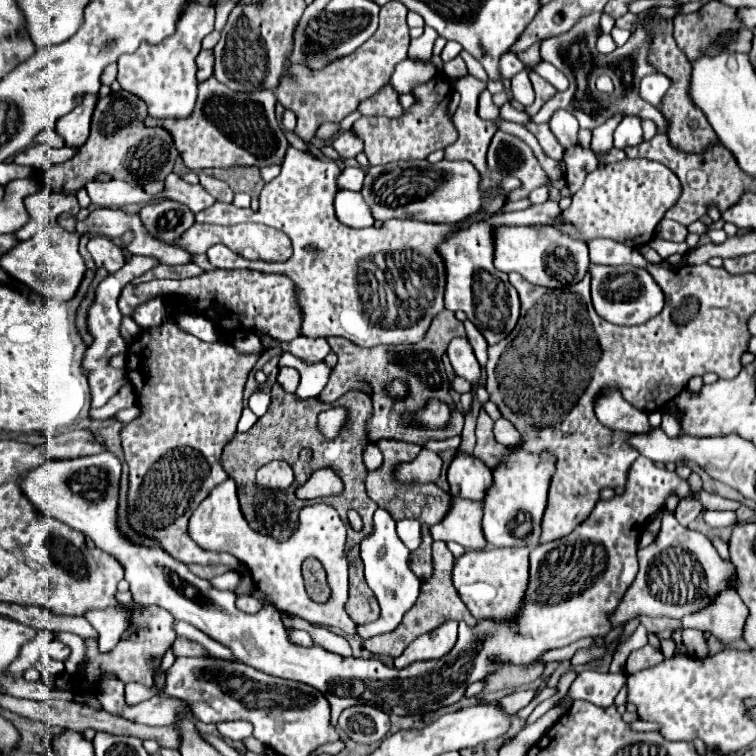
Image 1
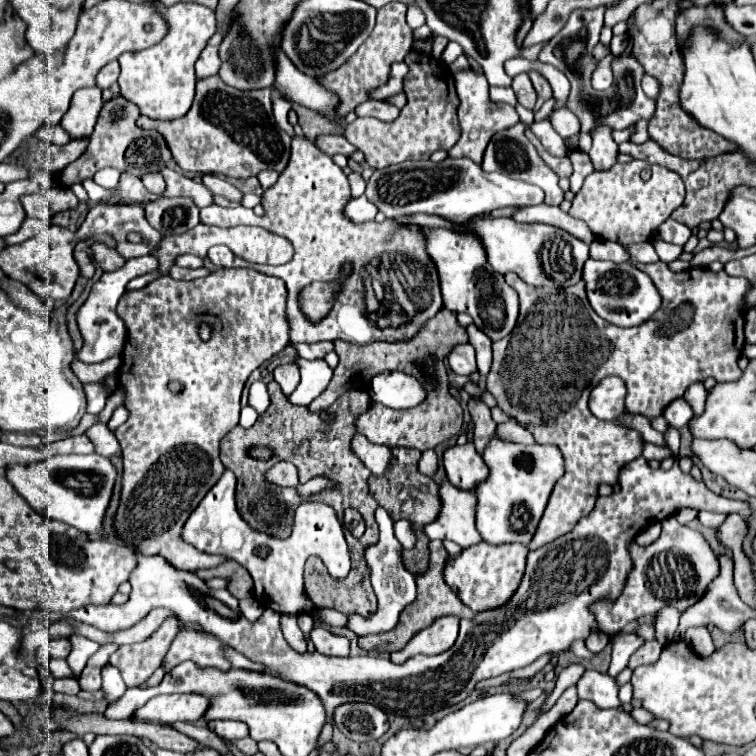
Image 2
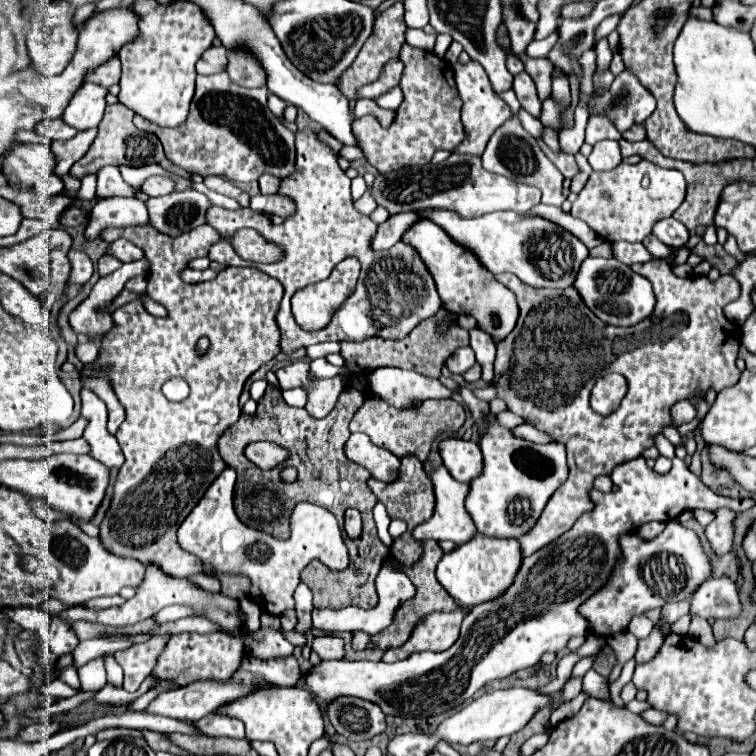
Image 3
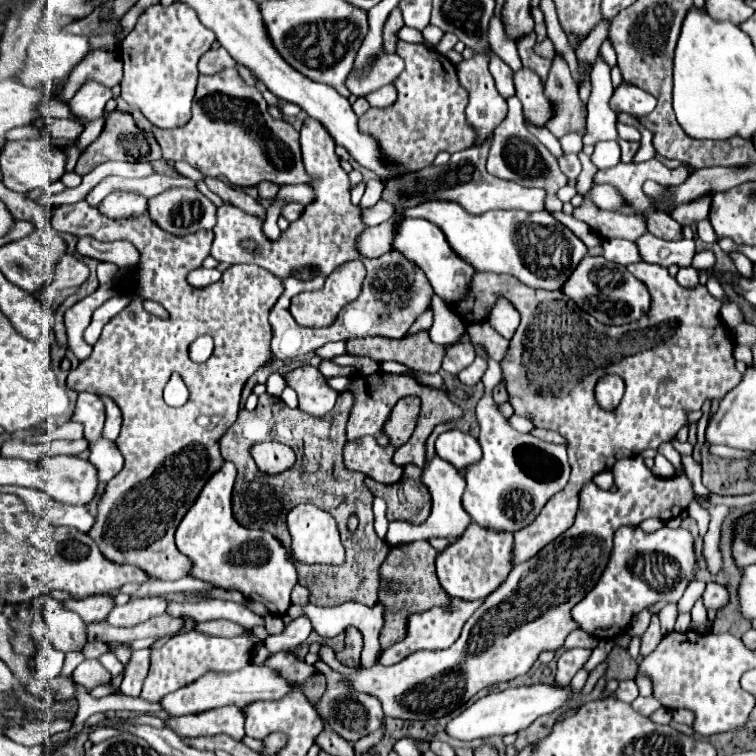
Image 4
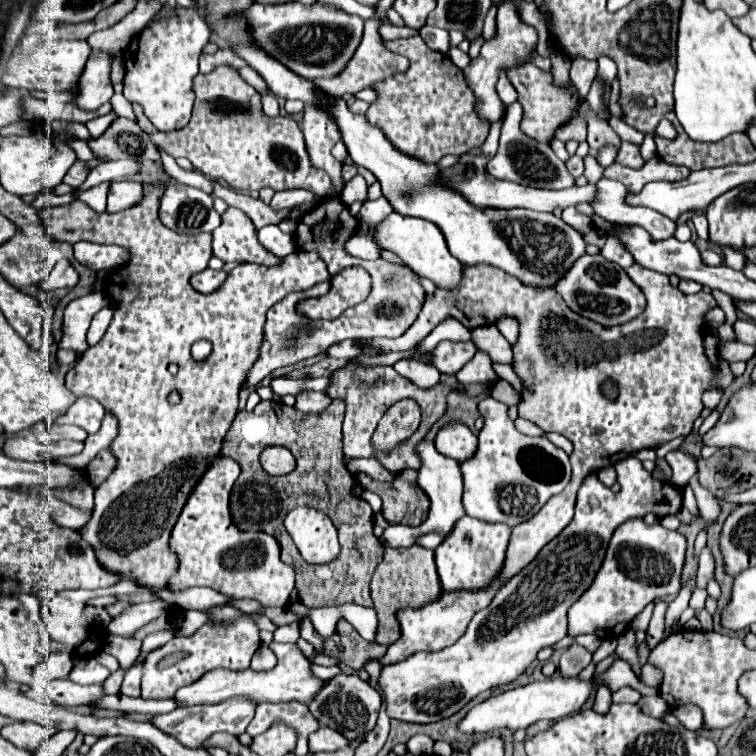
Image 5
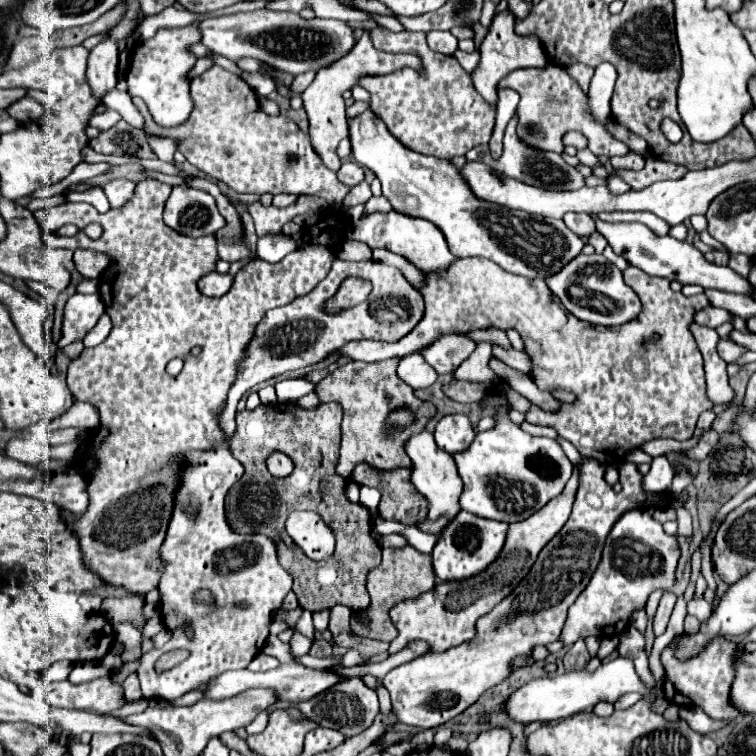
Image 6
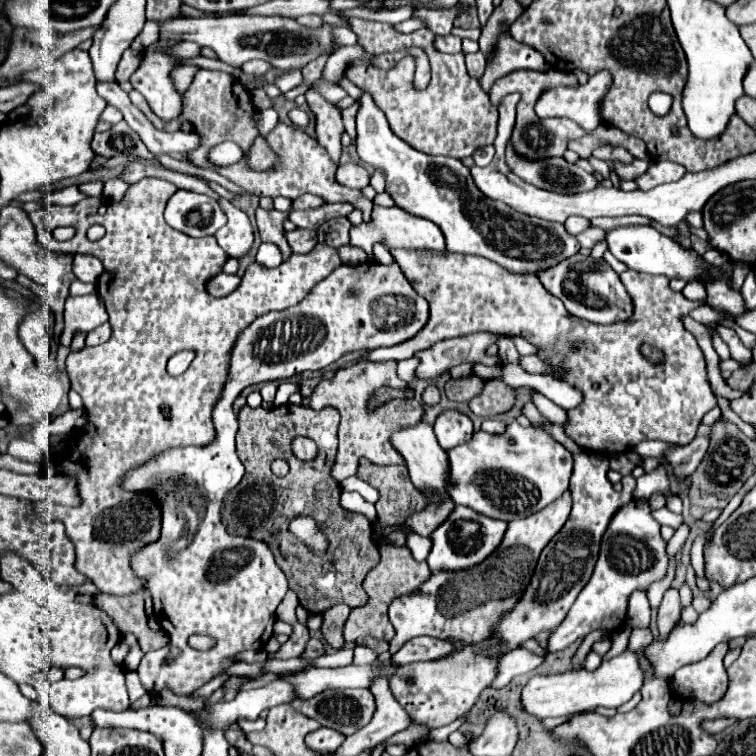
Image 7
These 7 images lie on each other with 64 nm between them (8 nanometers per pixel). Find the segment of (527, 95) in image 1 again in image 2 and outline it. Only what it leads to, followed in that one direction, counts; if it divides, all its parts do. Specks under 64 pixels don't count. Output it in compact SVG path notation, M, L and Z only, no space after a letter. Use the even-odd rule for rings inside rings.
M518 74L518 76L514 78L514 82L512 82L512 88L514 88L514 92L516 92L518 102L520 102L524 108L532 110L534 104L536 104L536 92L534 92L534 86L532 86L528 74Z

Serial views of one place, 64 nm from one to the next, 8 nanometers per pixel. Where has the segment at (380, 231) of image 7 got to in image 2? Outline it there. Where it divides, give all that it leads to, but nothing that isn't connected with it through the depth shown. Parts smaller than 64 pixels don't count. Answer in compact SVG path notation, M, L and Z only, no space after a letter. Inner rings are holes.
M422 228L426 240L426 252L432 256L440 276L440 290L444 308L452 312L466 312L474 318L474 324L492 338L492 342L508 336L518 320L518 294L504 282L504 276L494 272L486 262L486 252L480 240L472 234L460 234L448 228Z

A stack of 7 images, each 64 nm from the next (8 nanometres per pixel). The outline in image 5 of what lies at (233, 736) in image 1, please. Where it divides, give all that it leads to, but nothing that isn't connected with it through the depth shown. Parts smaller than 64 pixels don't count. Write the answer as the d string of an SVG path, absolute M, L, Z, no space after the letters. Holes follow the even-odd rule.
M236 696L236 698L224 700L220 704L198 704L196 708L176 708L174 712L152 716L148 722L154 724L156 728L160 728L162 732L168 732L170 736L176 736L176 740L180 740L180 744L186 744L186 748L202 748L204 740L208 740L208 736L212 736L214 732L230 732L234 736L242 734L246 730L246 726L252 722L256 704L258 702L254 702L254 700L240 700Z

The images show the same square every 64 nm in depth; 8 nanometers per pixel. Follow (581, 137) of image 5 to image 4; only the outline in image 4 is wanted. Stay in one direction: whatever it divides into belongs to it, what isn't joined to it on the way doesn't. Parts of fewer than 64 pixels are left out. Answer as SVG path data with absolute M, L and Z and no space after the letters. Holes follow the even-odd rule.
M562 56L552 58L552 68L546 78L546 94L554 102L554 118L546 128L562 138L568 132L586 133L586 111L579 96L579 86L570 76L570 68Z

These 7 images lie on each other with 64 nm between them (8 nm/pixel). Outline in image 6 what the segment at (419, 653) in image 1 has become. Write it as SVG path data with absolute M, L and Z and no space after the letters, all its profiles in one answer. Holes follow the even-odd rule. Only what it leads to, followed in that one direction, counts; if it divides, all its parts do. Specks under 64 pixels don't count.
M458 258L442 272L420 274L426 278L426 284L418 288L426 302L424 320L394 344L350 342L340 350L342 356L362 362L380 362L414 354L446 334L514 328L522 336L526 352L534 362L530 376L536 386L542 390L558 386L578 396L574 404L562 404L556 414L532 406L526 420L556 428L580 454L604 464L624 460L630 450L640 448L652 438L690 440L698 416L714 406L706 396L702 354L688 328L694 312L708 306L704 294L688 298L682 292L674 292L666 278L648 276L628 266L622 276L640 296L642 310L638 318L628 324L606 328L572 316L548 290L544 280L528 280L504 272L492 260ZM574 474L564 492L550 500L544 508L540 508L536 514L522 522L514 522L508 528L506 544L500 552L500 556L480 574L468 578L468 580L448 580L436 584L430 592L420 594L420 598L404 600L392 606L390 618L398 630L398 636L390 642L390 654L402 650L408 642L412 640L426 640L434 652L442 652L448 648L454 648L458 644L470 642L476 636L476 620L498 604L498 600L508 598L512 588L516 588L518 582L530 572L532 564L536 562L540 550L560 532L560 528L566 524L572 504L574 504L574 494L578 488L578 476Z

